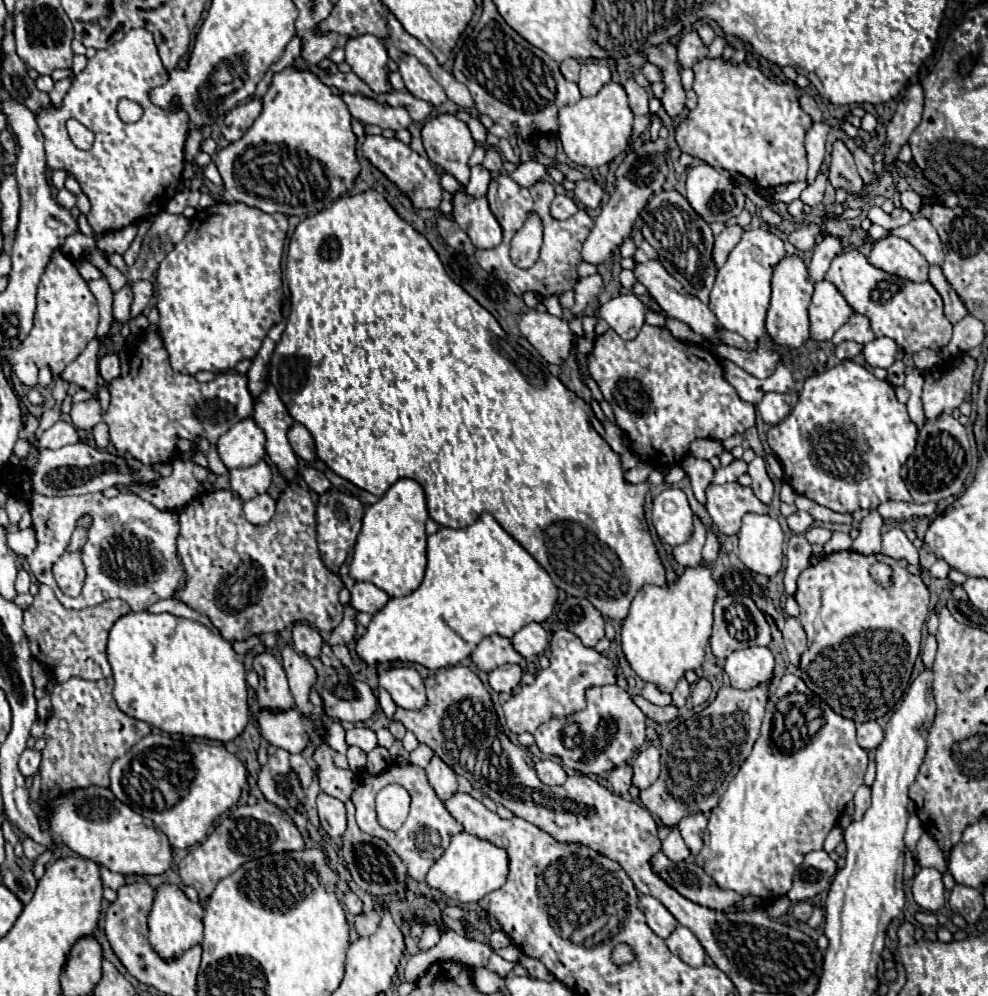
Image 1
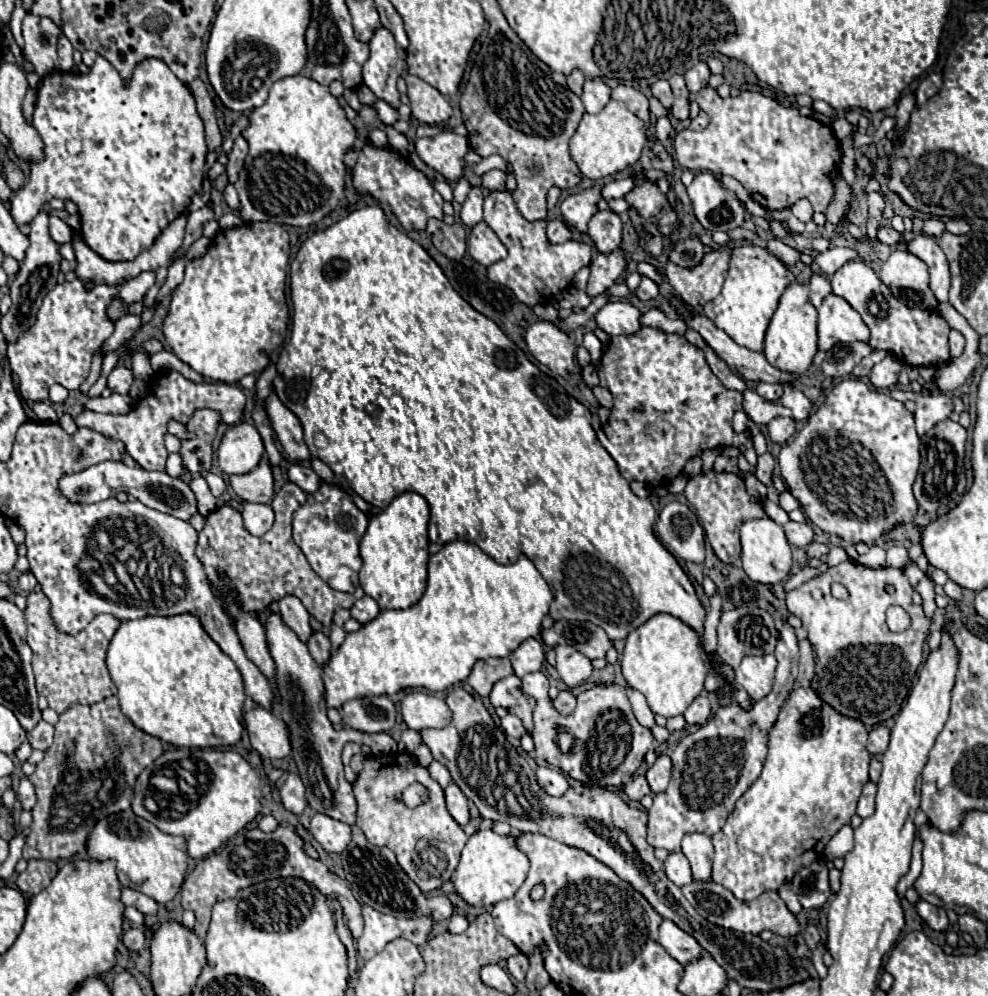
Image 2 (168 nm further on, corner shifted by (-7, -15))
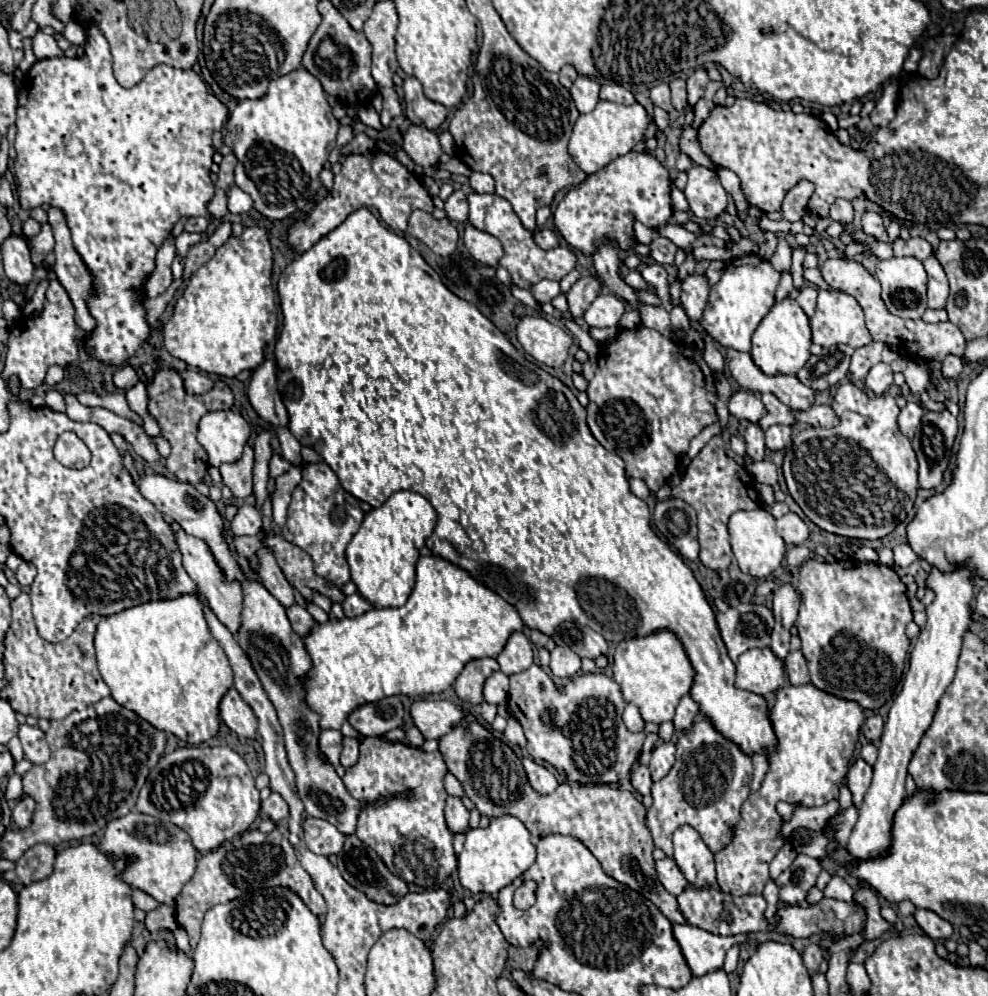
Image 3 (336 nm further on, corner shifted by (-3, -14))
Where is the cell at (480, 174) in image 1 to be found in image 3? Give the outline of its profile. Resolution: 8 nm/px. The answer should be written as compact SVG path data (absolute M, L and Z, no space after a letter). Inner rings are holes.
M456 189L456 191L446 199L444 211L446 211L448 219L464 223L464 221L468 219L468 199L466 199L466 193L464 193L462 189Z

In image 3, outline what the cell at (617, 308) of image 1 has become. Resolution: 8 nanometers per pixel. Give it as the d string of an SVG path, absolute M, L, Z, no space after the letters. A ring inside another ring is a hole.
M598 295L584 313L584 321L590 327L618 327L620 317L626 311L626 303L616 295Z

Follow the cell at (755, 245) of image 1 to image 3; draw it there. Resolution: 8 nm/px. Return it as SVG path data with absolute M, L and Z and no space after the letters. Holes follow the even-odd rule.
M746 255L732 259L726 265L720 281L710 289L708 305L702 313L700 325L722 347L732 347L736 351L750 351L752 333L756 331L764 315L772 309L778 283L780 283L780 273L770 265L770 261L762 259L760 255Z

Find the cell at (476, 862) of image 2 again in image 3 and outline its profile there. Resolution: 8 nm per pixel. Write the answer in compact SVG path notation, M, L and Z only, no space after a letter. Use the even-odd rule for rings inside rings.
M512 815L492 819L486 829L468 829L464 849L458 855L458 879L470 893L496 895L520 877L536 859L536 847L530 843L530 833Z

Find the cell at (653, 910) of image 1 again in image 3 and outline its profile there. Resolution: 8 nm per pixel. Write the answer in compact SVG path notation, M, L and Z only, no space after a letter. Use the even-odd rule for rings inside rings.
M674 925L672 933L694 975L704 975L706 971L720 969L726 951L747 938L745 934L722 937L692 925Z

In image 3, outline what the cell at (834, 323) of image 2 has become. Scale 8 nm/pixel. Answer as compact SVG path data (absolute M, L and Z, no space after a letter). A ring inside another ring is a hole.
M820 289L818 307L816 307L814 317L810 317L810 327L812 327L812 341L818 343L820 347L832 347L838 343L846 343L846 345L858 349L858 347L872 343L872 337L864 323L864 313L862 313L858 301L848 293L832 293L832 291Z

